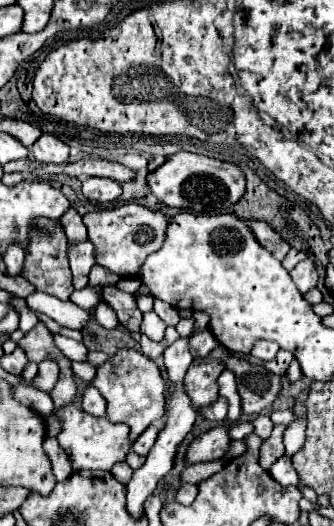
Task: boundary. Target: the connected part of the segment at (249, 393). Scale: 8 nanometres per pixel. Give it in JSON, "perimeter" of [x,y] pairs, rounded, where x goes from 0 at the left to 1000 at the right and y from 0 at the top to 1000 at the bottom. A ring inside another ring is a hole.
{"perimeter":[[[677,684],[677,700],[707,707],[713,745],[725,757],[725,783],[737,791],[778,787],[784,779],[808,776],[844,741],[844,722],[832,711],[814,711],[790,696],[749,692],[737,684]]]}

